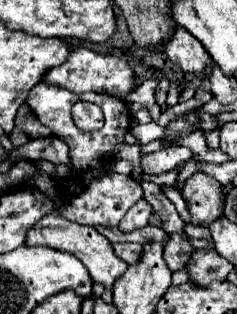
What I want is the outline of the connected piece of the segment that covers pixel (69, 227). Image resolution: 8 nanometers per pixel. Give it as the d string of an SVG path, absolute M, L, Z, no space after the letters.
M56 214L44 216L34 228L31 228L26 234L26 244L28 246L48 246L48 248L56 248L56 250L62 250L62 252L70 252L72 256L76 256L78 260L84 262L92 280L102 284L106 290L112 290L114 282L128 268L128 264L124 260L120 260L116 256L116 252L112 252L112 244L106 240L106 236L96 232L94 226L72 224L70 220L64 220L62 216L56 216Z

